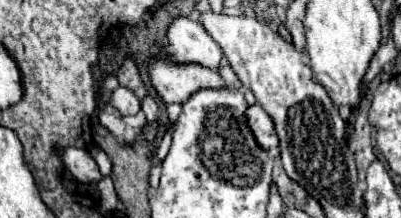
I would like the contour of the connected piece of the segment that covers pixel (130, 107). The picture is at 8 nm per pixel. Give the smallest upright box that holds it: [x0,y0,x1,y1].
[112,86,140,116]

